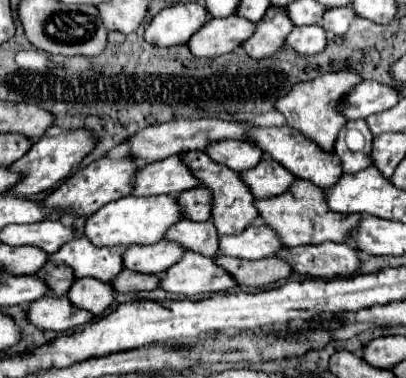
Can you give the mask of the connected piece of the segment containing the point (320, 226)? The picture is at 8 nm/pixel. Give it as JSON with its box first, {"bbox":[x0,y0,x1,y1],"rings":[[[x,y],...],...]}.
{"bbox":[255,179,359,247],"rings":[[[297,179],[295,185],[291,185],[291,189],[287,189],[287,193],[281,193],[279,197],[257,199],[255,207],[259,211],[259,217],[279,235],[285,247],[317,245],[325,241],[345,243],[347,237],[351,235],[351,229],[355,229],[359,221],[359,215],[341,215],[327,209],[323,189],[303,179]]]}

